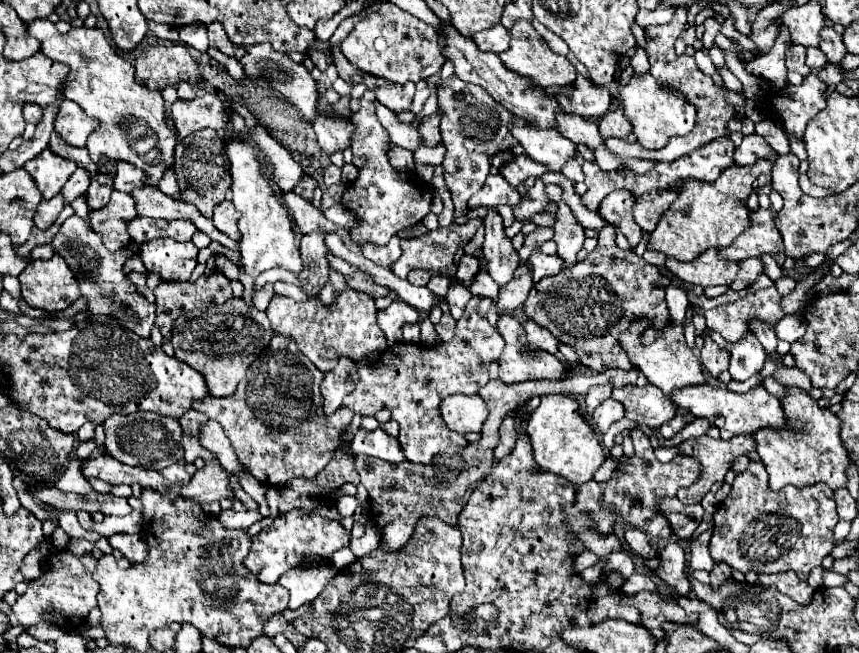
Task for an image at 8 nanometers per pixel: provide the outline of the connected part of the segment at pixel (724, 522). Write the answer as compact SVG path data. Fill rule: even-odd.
M750 461L742 473L736 473L730 495L714 513L710 555L716 563L724 561L742 573L794 571L806 581L810 571L830 555L836 523L838 513L828 485L810 485L806 489L786 485L774 493L768 487L764 465L760 461Z

